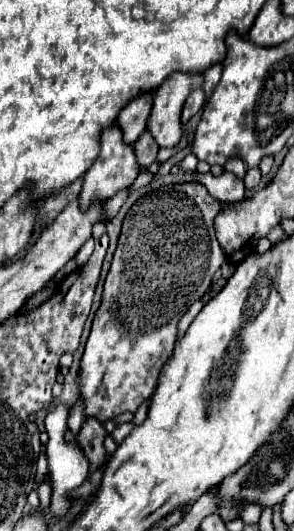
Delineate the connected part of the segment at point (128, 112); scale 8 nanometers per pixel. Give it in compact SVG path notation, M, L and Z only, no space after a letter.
M148 91L134 97L128 105L122 107L116 123L122 127L128 143L136 143L140 133L146 129L146 123L152 111L152 101L154 101L154 91Z

